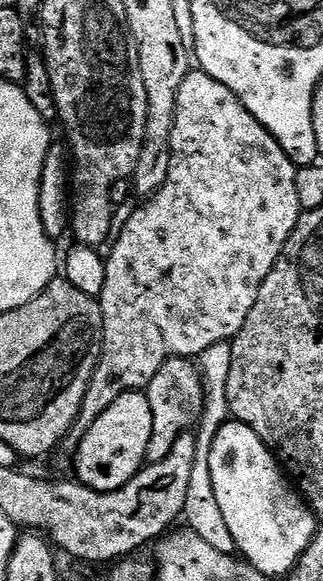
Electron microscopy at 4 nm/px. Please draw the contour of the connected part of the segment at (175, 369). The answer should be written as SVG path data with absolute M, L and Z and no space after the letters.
M175 360L166 364L146 388L151 413L154 414L154 429L148 446L147 462L161 463L181 440L181 435L200 417L206 403L204 385L200 375L189 362Z

